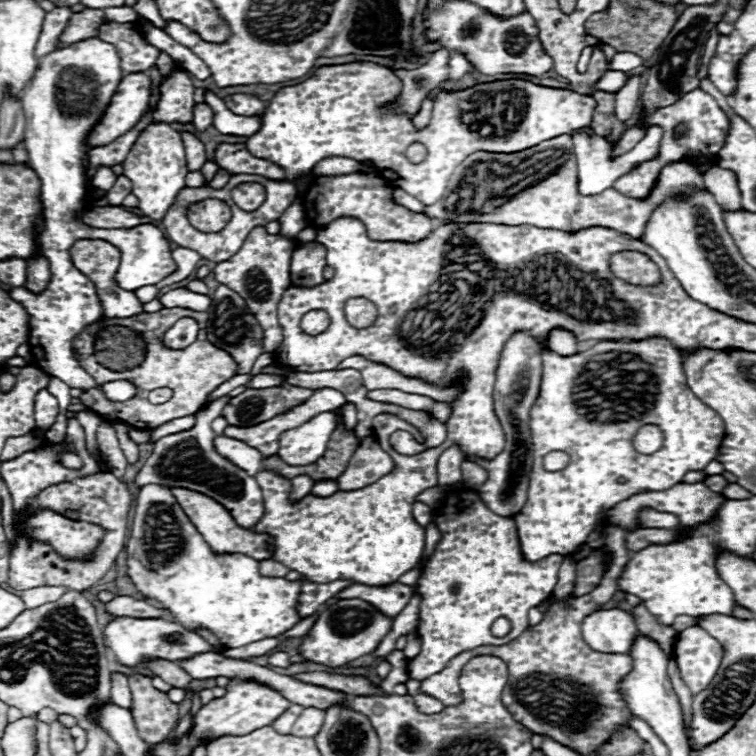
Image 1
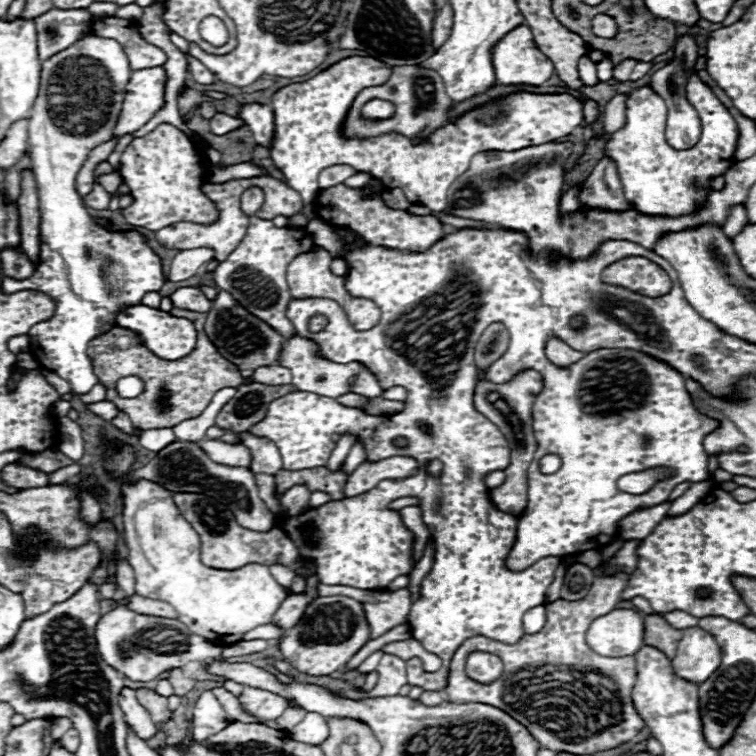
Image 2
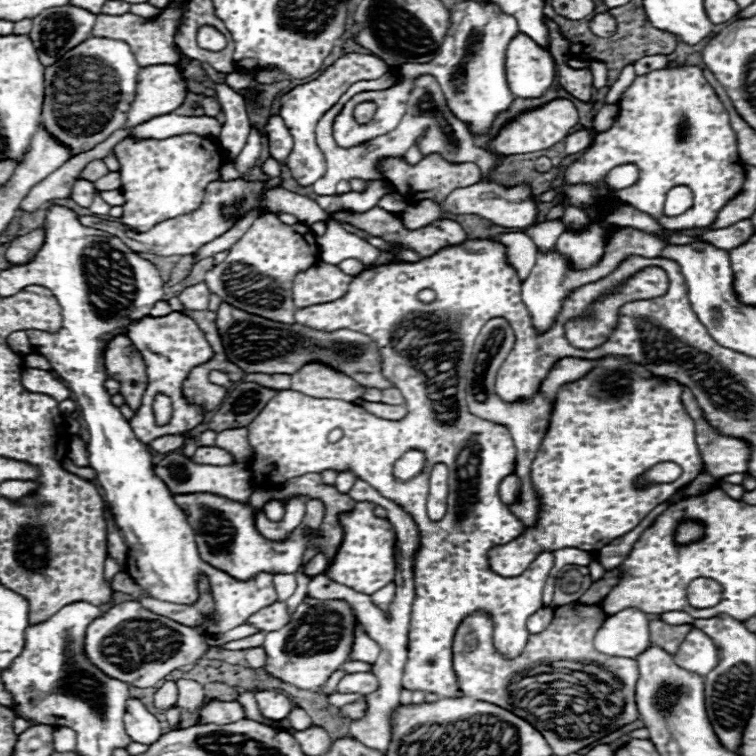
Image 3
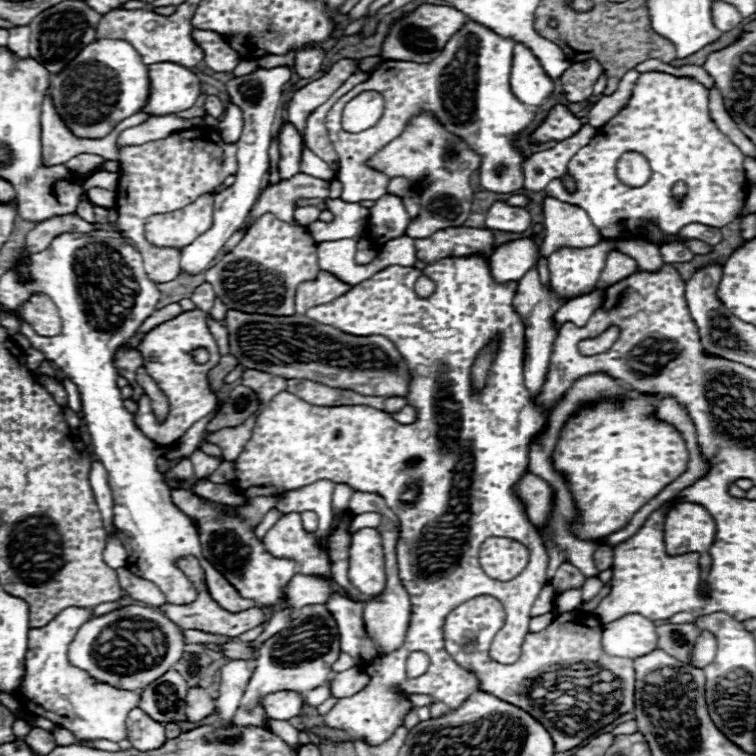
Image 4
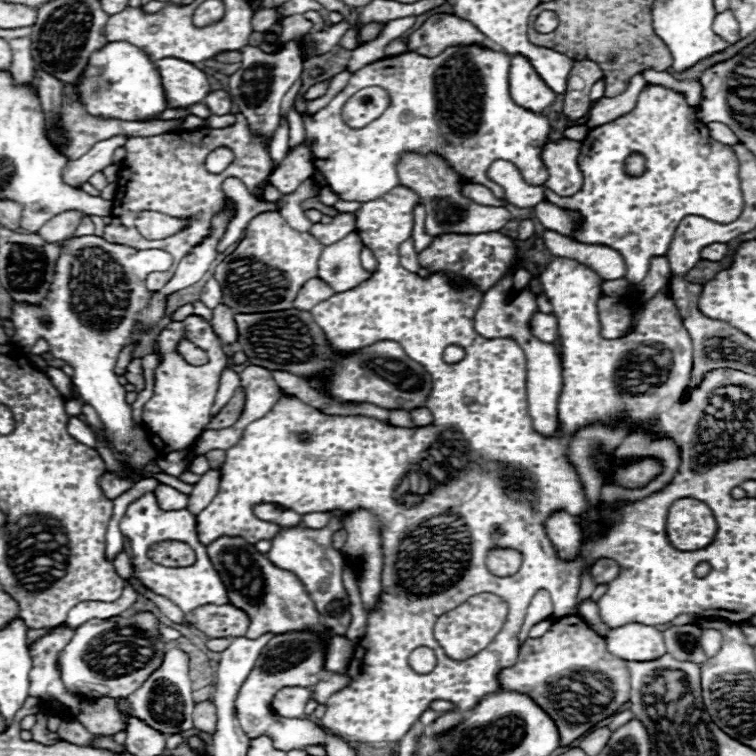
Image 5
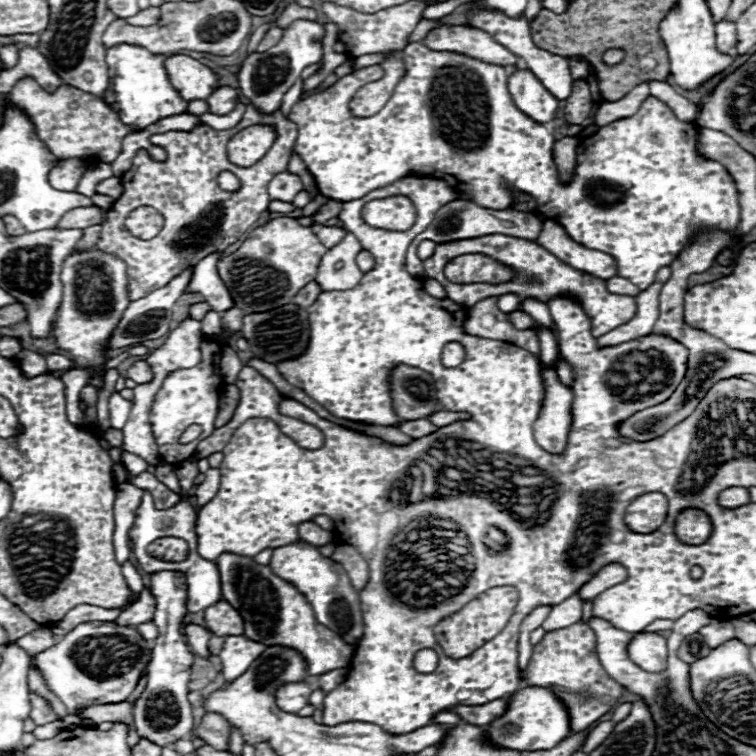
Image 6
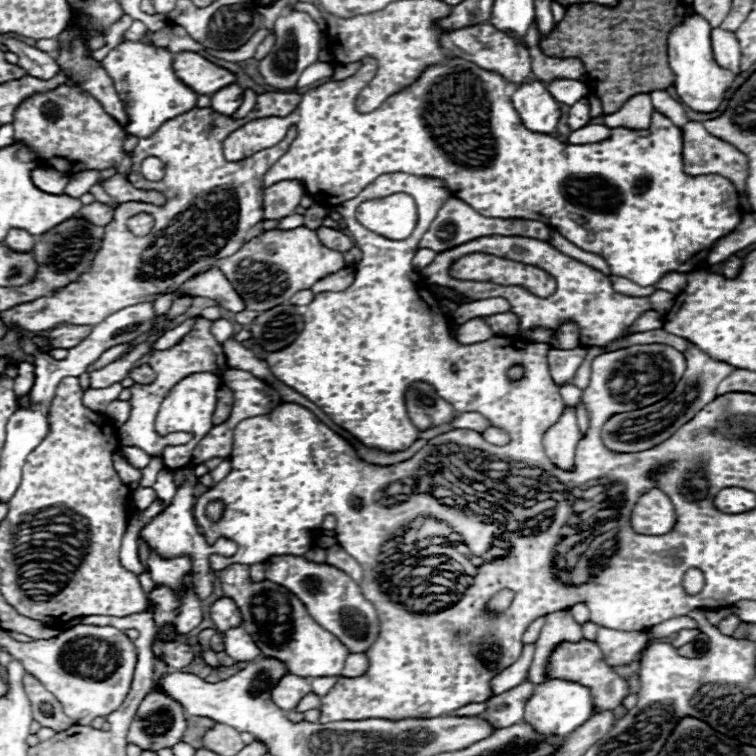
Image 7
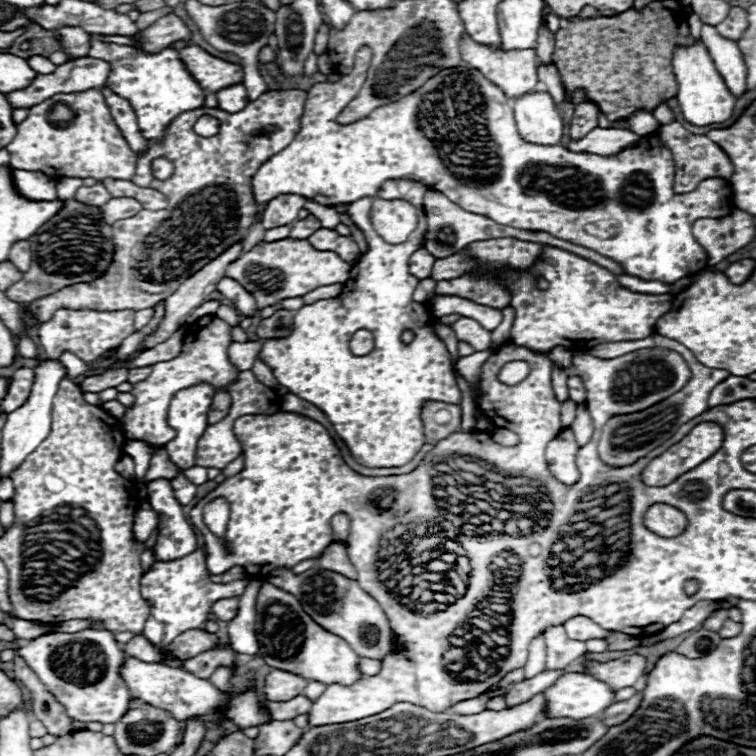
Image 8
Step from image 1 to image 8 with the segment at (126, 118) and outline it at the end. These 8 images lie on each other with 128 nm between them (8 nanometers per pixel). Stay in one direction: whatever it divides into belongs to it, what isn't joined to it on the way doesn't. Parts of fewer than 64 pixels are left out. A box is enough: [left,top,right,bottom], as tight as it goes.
[178,44,243,92]

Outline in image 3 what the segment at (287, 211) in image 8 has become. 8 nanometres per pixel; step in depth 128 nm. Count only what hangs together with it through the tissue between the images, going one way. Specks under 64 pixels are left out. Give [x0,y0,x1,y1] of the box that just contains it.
[264,120,292,164]

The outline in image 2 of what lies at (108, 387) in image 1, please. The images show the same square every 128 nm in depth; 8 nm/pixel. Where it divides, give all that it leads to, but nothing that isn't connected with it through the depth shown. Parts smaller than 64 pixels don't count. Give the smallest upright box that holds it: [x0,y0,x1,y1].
[116,376,144,398]

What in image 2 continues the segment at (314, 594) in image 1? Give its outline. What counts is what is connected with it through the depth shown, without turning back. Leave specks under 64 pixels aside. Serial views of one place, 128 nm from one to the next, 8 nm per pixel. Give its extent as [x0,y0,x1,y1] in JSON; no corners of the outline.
[272,576,318,630]

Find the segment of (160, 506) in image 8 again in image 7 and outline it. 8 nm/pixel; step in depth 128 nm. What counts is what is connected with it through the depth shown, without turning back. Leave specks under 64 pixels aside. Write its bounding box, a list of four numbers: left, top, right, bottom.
[148,470,190,588]

